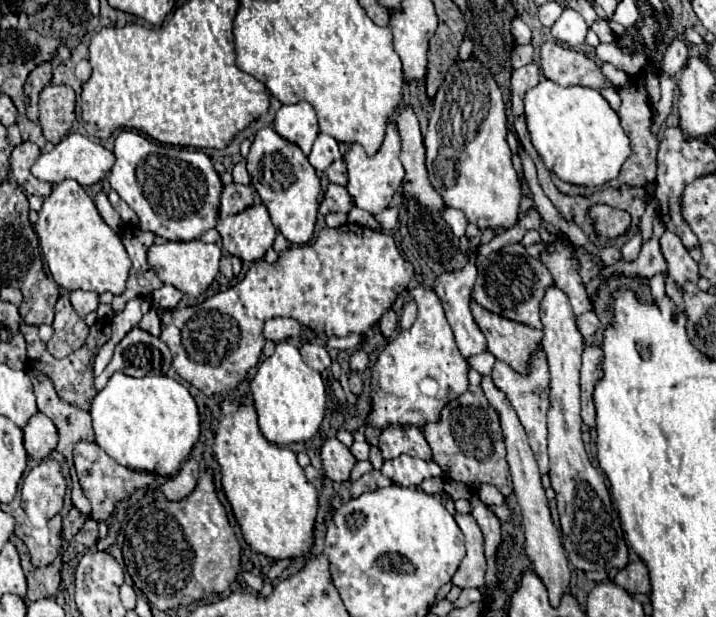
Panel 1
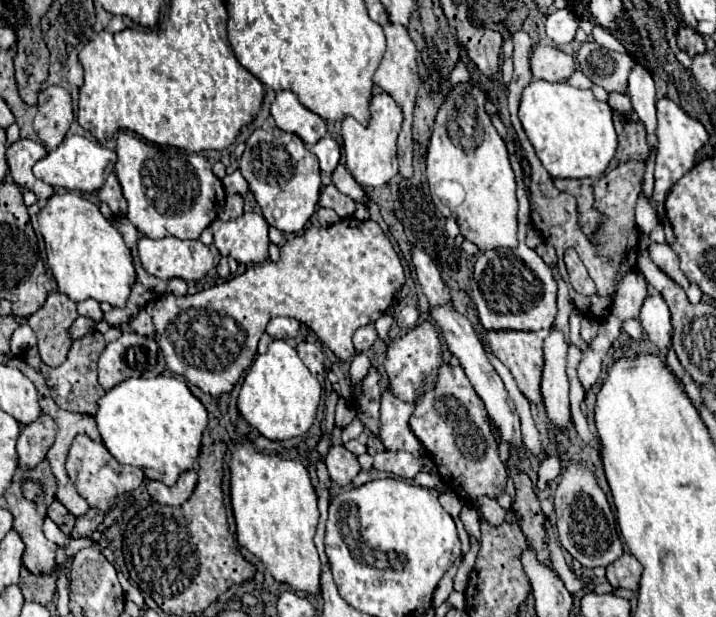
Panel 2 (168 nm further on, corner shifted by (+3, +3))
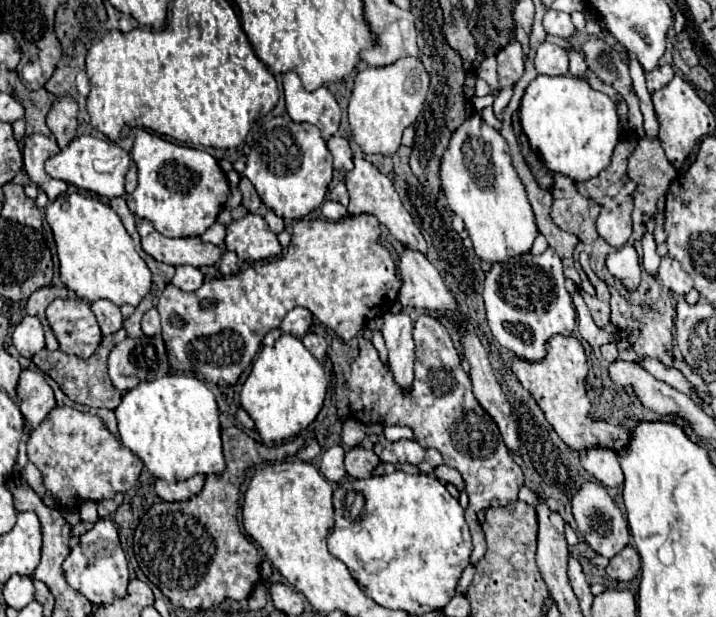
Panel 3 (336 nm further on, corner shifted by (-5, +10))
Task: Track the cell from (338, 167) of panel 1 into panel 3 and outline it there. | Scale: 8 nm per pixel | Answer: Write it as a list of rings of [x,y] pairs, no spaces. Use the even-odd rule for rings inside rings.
[[[356,158],[354,160],[354,170],[346,174],[346,188],[348,188],[348,194],[350,194],[350,204],[348,204],[348,214],[350,216],[372,214],[372,216],[378,218],[380,224],[384,224],[390,230],[390,234],[396,240],[404,242],[410,248],[420,250],[422,254],[426,254],[426,240],[422,238],[420,230],[412,222],[406,208],[402,206],[400,196],[398,196],[396,188],[392,186],[392,180],[386,174],[382,174],[372,162],[368,162],[366,158]]]

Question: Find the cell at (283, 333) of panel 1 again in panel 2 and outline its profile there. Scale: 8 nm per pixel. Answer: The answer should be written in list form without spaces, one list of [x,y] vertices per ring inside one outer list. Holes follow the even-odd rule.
[[[274,317],[274,319],[270,319],[266,333],[274,339],[294,339],[298,333],[298,327],[300,327],[300,323],[292,317]]]

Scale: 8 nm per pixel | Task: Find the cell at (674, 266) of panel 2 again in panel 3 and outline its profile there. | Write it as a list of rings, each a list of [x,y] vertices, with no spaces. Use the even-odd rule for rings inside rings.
[[[670,256],[662,258],[660,270],[658,270],[658,282],[664,288],[670,288],[674,294],[688,294],[692,290],[692,278],[682,270],[680,262],[672,260]]]

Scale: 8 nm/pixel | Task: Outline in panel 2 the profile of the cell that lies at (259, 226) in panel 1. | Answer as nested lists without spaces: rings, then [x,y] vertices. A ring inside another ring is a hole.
[[[250,211],[230,221],[216,219],[210,229],[220,255],[234,257],[244,265],[268,259],[268,223],[260,213]]]

